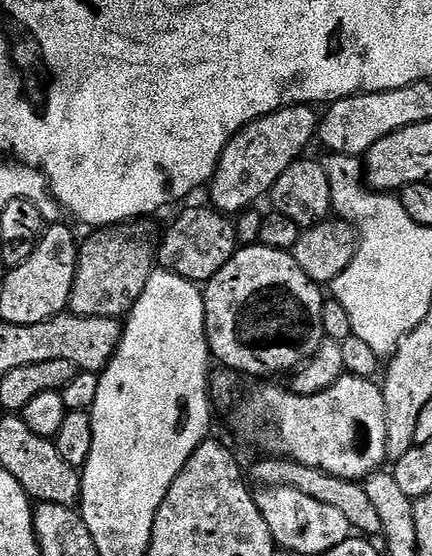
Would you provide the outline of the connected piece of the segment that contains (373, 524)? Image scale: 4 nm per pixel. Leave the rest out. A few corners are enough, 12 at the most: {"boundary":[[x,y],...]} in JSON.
{"boundary":[[283,456],[250,470],[257,487],[285,486],[330,504],[360,536],[382,535],[360,482]]}

